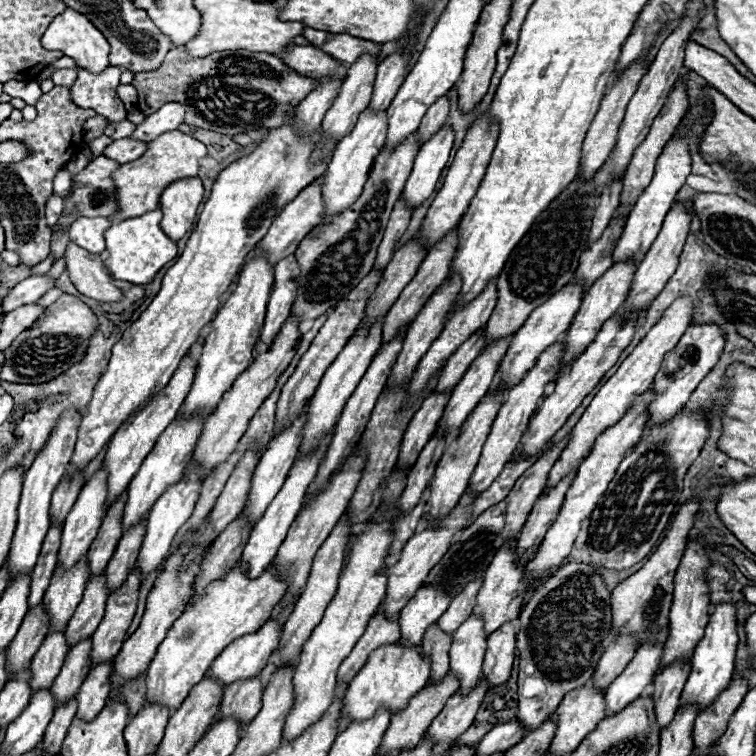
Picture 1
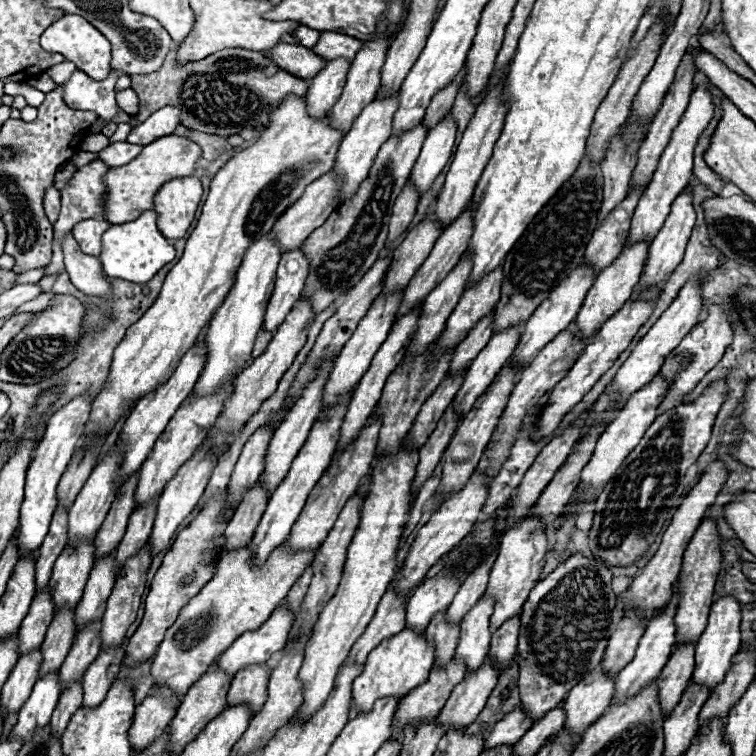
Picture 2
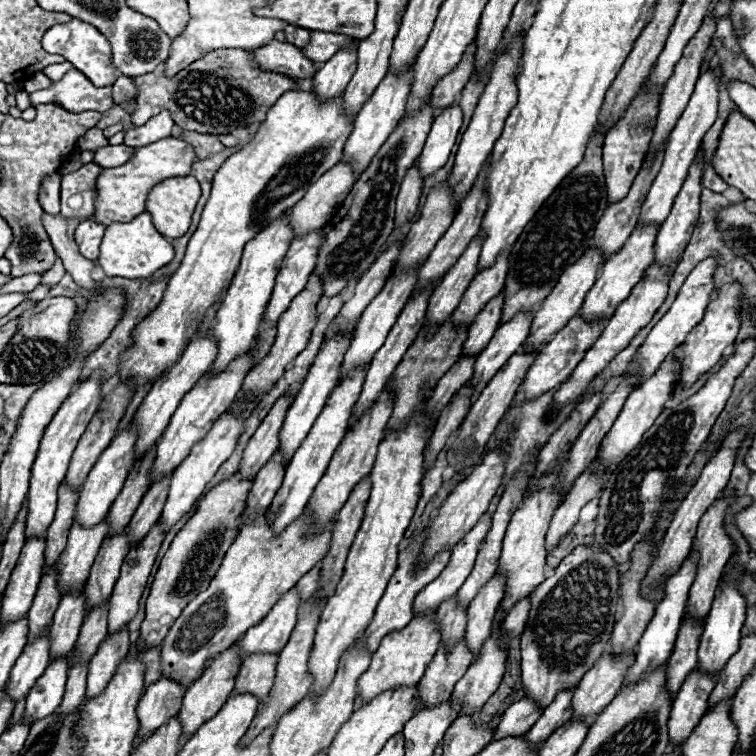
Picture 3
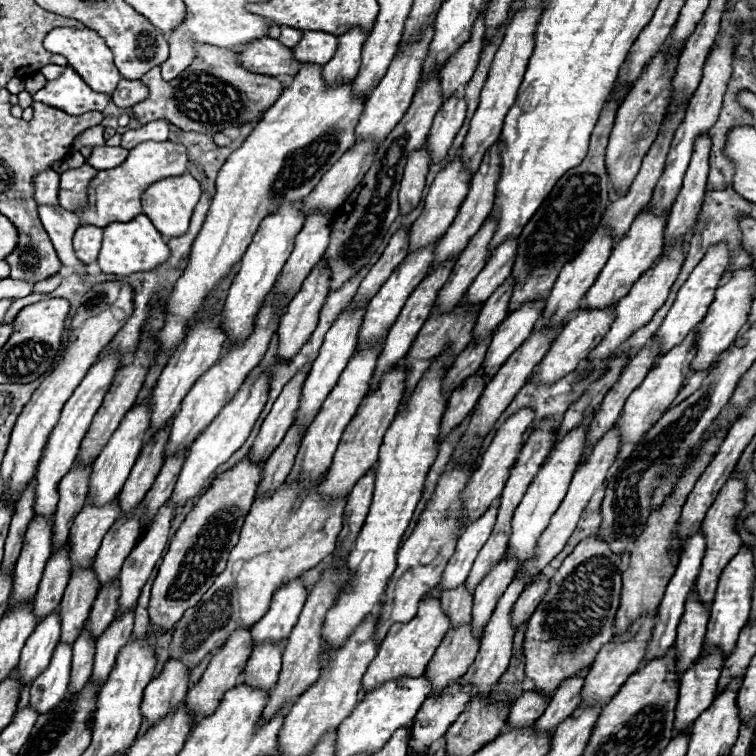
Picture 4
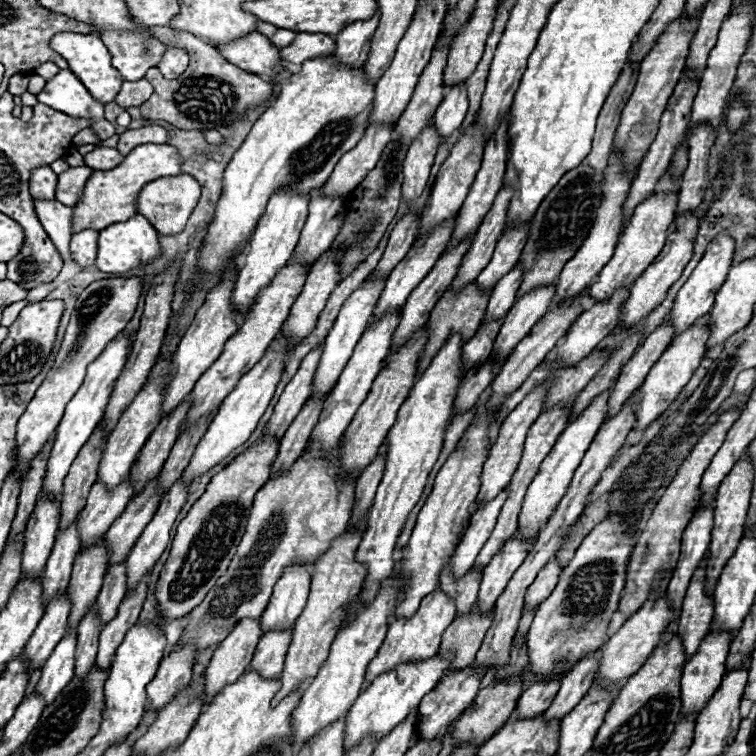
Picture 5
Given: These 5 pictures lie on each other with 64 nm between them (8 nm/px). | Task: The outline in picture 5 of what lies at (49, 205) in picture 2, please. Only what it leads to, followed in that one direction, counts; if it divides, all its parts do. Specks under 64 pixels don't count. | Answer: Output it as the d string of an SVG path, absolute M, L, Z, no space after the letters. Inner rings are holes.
M38 166L30 176L30 194L34 198L54 198L56 192L56 174L50 166Z

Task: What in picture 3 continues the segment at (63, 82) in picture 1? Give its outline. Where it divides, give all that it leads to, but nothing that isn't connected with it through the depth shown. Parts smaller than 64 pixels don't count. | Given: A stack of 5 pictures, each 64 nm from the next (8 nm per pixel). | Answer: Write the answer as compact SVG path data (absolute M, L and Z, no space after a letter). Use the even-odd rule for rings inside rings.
M62 62L62 64L58 64L58 66L46 66L42 72L44 72L52 82L56 82L56 80L60 80L60 78L66 74L66 70L70 70L70 68L74 68L70 62Z

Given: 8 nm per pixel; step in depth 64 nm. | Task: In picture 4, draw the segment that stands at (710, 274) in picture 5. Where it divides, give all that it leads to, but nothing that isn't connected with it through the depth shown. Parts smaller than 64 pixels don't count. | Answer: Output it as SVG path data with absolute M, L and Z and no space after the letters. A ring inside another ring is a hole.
M718 242L718 244L710 246L706 256L700 260L700 264L692 270L692 274L688 276L684 286L678 290L674 306L670 308L662 326L658 328L656 336L662 340L662 352L660 354L670 350L670 346L682 342L682 338L690 332L690 328L694 328L706 316L708 306L714 300L714 292L720 286L720 280L722 280L722 274L726 272L726 268L728 268L728 242Z

